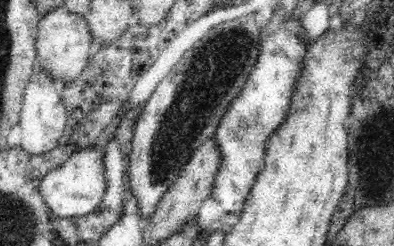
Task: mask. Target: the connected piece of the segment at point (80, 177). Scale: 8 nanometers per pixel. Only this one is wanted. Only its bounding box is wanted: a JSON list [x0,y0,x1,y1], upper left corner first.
[38,145,108,218]

